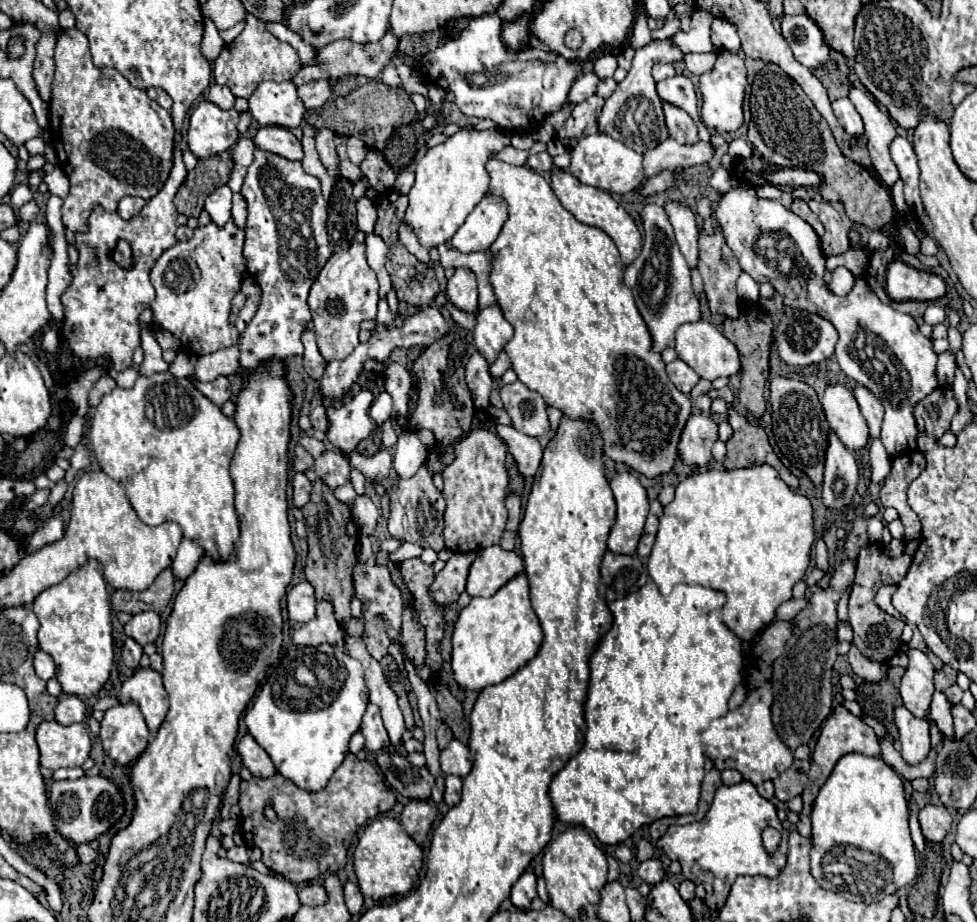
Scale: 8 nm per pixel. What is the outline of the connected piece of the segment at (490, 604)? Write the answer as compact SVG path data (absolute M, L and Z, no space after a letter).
M520 572L512 580L508 580L494 596L472 598L472 602L466 608L462 608L458 622L454 624L454 636L452 636L454 678L462 688L468 688L468 690L482 690L488 684L498 684L500 680L506 680L512 672L516 672L516 668L522 668L528 660L532 660L532 656L536 656L540 644L542 644L542 628L540 628L538 616L530 604L528 578L524 572Z

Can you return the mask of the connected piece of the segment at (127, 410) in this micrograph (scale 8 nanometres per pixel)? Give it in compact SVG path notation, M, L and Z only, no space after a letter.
M170 372L140 376L130 390L114 388L96 406L90 428L94 458L112 480L126 488L138 518L148 526L158 526L166 520L180 524L184 536L196 538L210 556L232 556L232 544L240 536L234 510L234 484L228 474L238 440L240 432L234 420L202 396L190 378L174 378Z

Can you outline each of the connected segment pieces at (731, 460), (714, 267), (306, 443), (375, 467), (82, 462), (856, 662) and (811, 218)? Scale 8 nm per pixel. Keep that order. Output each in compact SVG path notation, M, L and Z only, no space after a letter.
M736 412L736 418L726 418L726 420L732 426L734 434L726 442L726 450L728 452L726 452L726 458L722 460L724 468L748 466L750 460L754 460L754 462L766 462L766 464L772 464L772 468L776 468L780 472L780 478L790 488L794 488L794 490L798 488L798 478L780 462L780 458L772 450L772 446L768 442L768 436L766 436L766 432L764 432L762 426L752 424L740 412Z
M714 226L714 234L706 234L704 230L698 232L698 250L700 250L700 260L698 260L698 270L704 280L704 294L708 300L708 306L712 312L722 314L722 316L738 316L738 294L736 294L736 280L742 274L742 268L734 256L734 252L728 248L722 230Z
M306 432L300 434L300 446L304 446L314 458L318 458L318 456L322 456L326 452L326 444L320 442L320 440L316 440L316 438L306 436Z
M382 448L378 454L374 456L362 456L362 454L348 454L346 460L356 468L360 470L370 482L382 482L384 478L388 478L390 474L390 468L392 468L392 456L386 448Z
M78 444L78 446L76 446L76 452L74 452L74 458L70 458L70 468L66 470L64 480L70 484L70 482L76 478L76 474L78 474L82 468L86 468L88 464L90 464L90 452L86 450L84 444Z
M854 642L850 644L850 652L848 652L848 662L854 670L854 674L858 674L862 680L866 682L880 682L886 678L886 666L884 664L876 664L872 660L864 660L864 656L860 654L860 650L854 646Z
M794 200L794 202L792 202L792 212L798 214L800 218L804 218L804 220L816 230L818 236L824 236L824 226L822 226L822 222L820 222L818 216L808 208L808 204L806 204L804 200Z

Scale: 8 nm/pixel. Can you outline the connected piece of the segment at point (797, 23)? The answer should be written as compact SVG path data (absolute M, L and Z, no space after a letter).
M808 14L784 16L780 28L798 62L808 66L810 70L820 68L828 62L830 46L826 44L818 24Z

